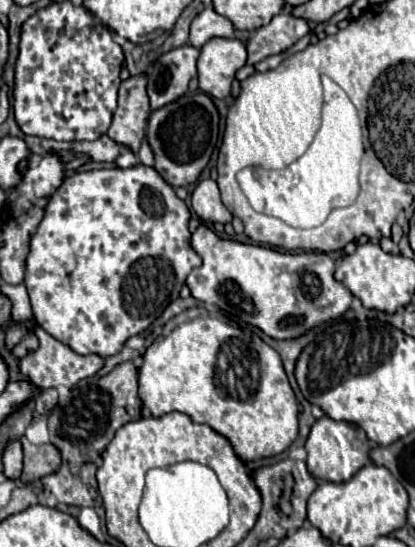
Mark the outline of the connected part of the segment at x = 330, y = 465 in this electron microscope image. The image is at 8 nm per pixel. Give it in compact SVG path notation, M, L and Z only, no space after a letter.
M325 415L313 423L305 449L307 449L307 469L311 471L313 477L341 483L349 481L369 461L371 443L363 429L359 429L355 423L333 421L331 417Z

